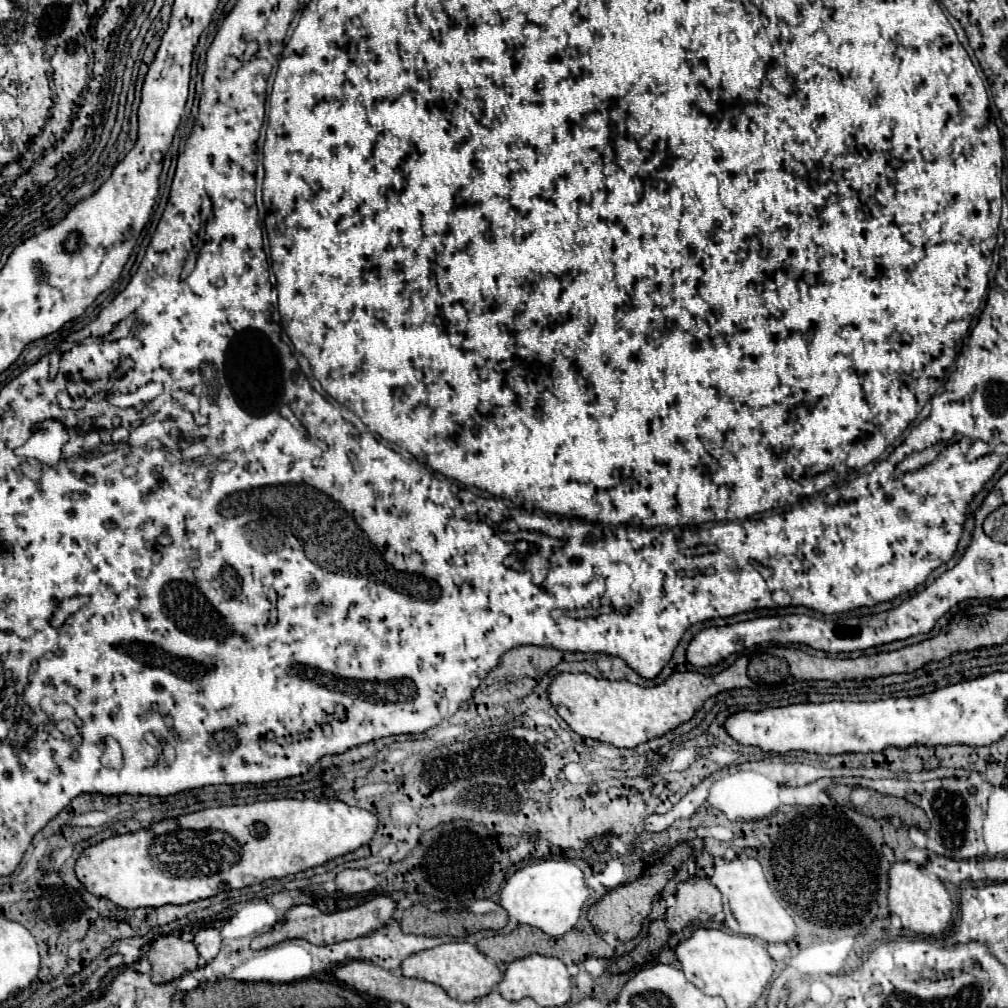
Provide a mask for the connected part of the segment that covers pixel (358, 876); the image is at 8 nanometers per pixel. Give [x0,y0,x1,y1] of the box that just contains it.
[335,869,377,895]

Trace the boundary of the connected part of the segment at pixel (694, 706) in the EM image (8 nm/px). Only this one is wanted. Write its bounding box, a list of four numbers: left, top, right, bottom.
[549,657,756,749]

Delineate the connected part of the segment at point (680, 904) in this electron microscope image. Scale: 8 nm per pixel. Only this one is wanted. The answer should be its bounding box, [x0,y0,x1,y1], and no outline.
[667,879,721,931]

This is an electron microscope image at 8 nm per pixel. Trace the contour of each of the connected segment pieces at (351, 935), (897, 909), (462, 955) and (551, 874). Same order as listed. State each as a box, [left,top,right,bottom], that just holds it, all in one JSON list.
[[251,895,397,951],[889,861,953,935],[401,941,503,1001],[501,859,591,937]]

